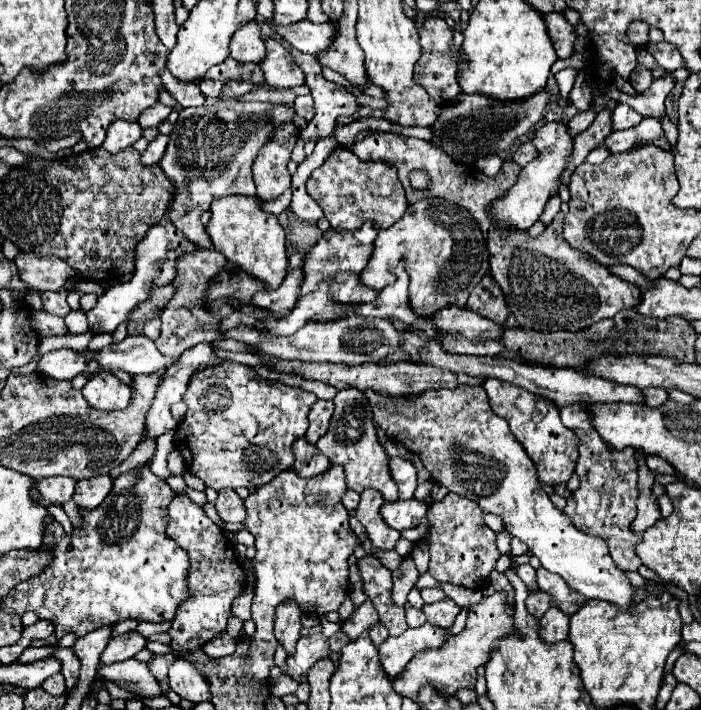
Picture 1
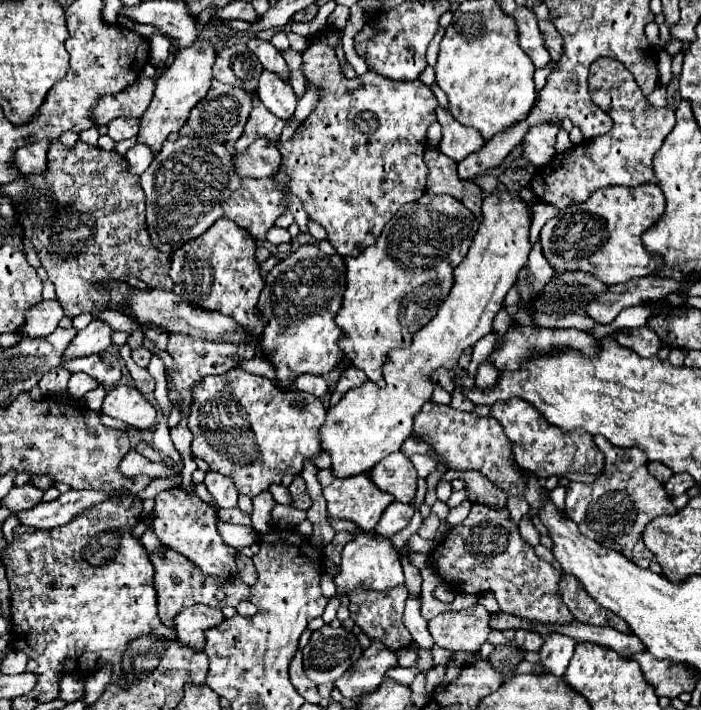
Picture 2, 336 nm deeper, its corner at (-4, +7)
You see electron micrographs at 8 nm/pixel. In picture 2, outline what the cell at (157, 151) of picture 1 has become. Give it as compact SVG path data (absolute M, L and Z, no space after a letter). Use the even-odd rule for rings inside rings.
M134 145L132 149L128 149L124 159L128 163L128 171L134 175L142 175L148 169L148 165L152 163L152 157L146 145Z

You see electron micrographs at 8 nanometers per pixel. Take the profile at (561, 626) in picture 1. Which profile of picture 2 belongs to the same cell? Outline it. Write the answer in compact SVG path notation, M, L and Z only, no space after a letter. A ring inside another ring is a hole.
M544 637L544 645L540 649L540 663L556 677L562 677L570 659L574 655L574 641L570 637Z

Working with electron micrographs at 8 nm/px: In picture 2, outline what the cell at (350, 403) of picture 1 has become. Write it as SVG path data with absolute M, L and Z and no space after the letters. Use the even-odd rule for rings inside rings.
M322 469L318 471L318 481L322 485L322 495L328 503L328 515L332 519L346 519L346 521L352 521L356 523L360 529L364 531L372 531L382 515L382 511L394 501L394 497L390 497L390 493L384 493L380 491L370 479L366 473L360 473L358 477L350 477L346 481L338 481L330 469Z

